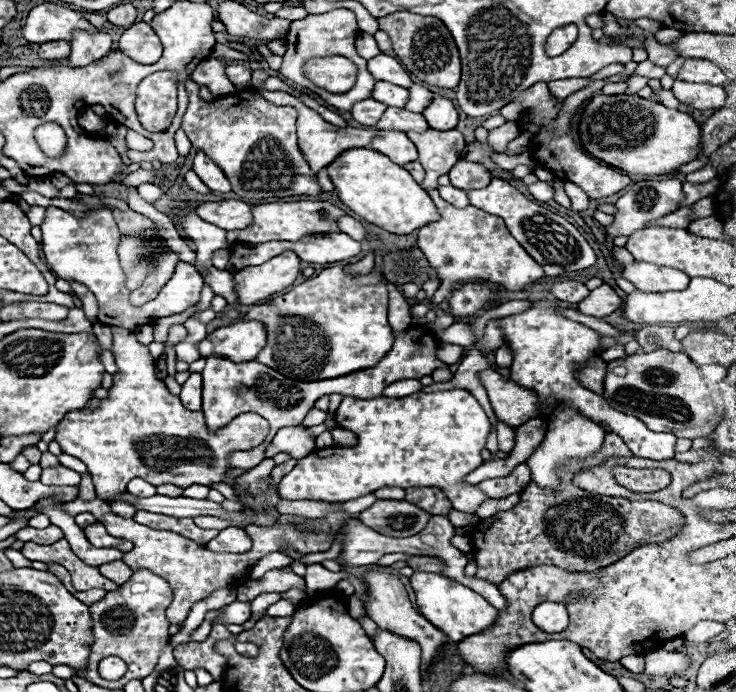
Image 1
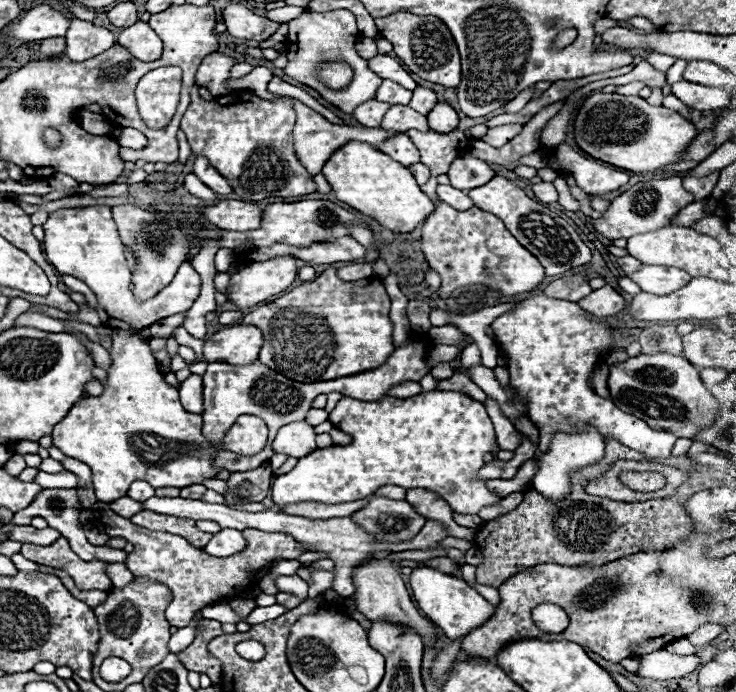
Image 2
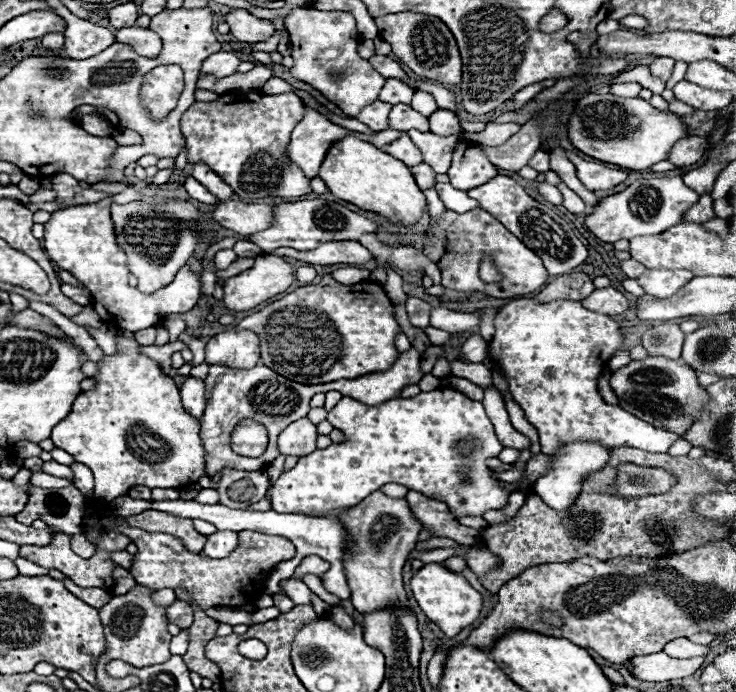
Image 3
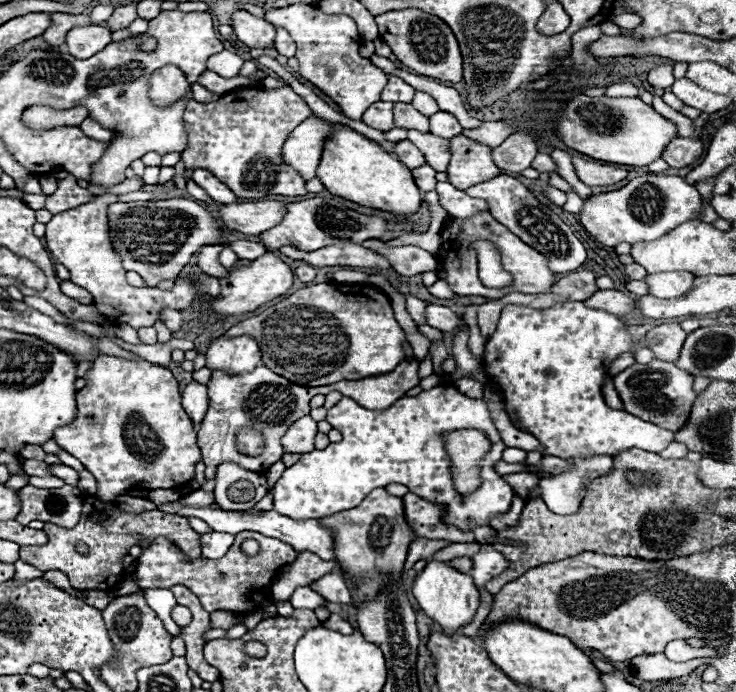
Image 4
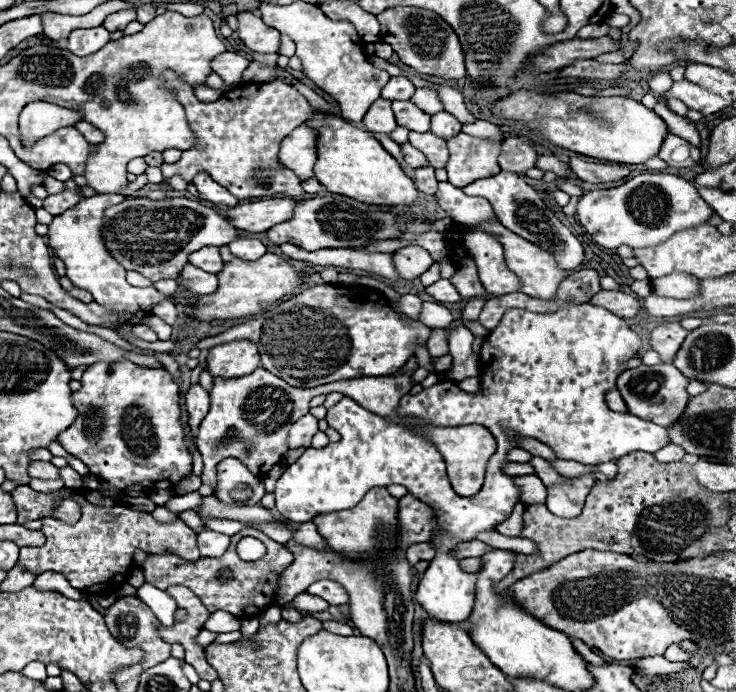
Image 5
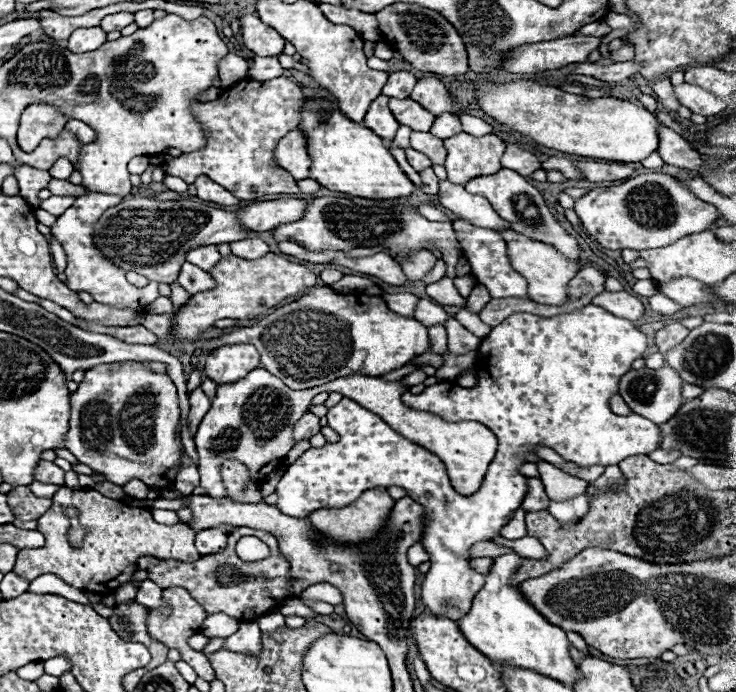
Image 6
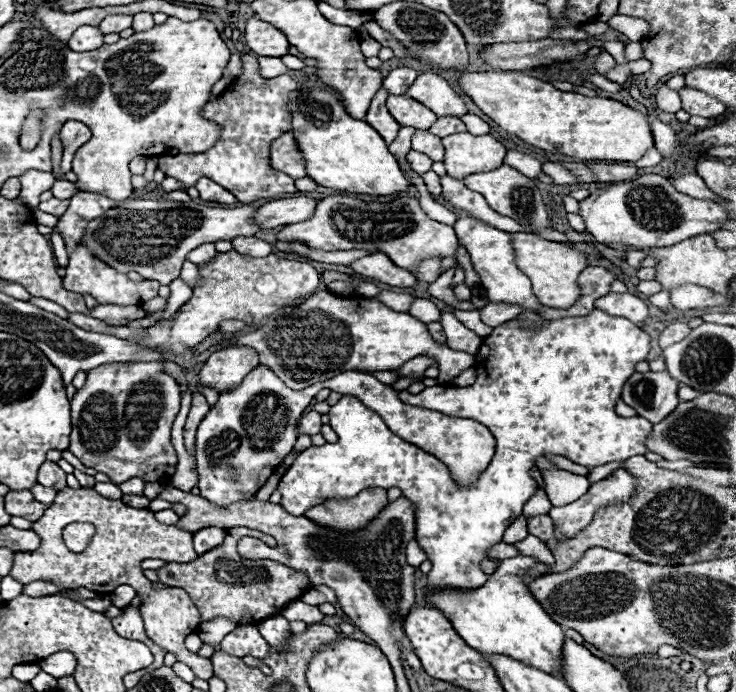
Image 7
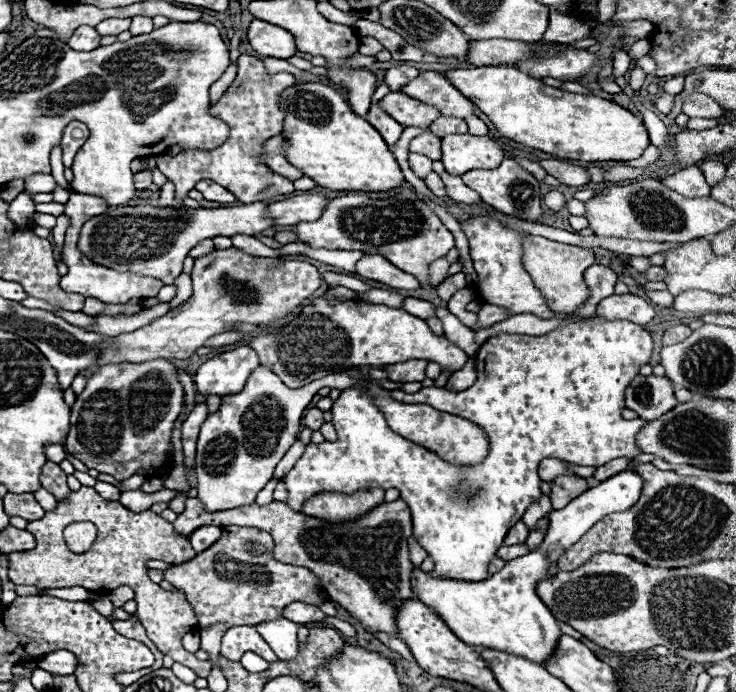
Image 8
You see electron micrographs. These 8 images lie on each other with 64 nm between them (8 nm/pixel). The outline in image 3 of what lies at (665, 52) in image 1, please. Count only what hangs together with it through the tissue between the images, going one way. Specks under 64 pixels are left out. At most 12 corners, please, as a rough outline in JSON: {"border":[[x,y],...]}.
{"border":[[654,58],[650,70],[664,82],[672,74],[672,58]]}

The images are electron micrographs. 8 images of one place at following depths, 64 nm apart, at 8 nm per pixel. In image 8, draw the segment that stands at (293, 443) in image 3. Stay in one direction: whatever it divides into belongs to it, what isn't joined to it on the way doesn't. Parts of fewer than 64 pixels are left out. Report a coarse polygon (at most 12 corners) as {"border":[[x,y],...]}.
{"border":[[312,408],[302,418],[304,428],[318,432],[324,424],[324,412]]}

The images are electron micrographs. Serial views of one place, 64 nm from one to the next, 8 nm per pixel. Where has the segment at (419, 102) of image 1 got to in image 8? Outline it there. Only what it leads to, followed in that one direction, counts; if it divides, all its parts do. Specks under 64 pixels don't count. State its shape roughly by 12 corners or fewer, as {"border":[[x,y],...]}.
{"border":[[420,72],[402,88],[442,116],[468,118],[466,100],[438,72]]}

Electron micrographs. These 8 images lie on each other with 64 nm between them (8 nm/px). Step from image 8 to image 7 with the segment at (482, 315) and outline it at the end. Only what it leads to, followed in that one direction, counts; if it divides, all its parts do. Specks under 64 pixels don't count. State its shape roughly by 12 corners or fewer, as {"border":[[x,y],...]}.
{"border":[[486,304],[482,322],[496,328],[526,312],[518,304]]}

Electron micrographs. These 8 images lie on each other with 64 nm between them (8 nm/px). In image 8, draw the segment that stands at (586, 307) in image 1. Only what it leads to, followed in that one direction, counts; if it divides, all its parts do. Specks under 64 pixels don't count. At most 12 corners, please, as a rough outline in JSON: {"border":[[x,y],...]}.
{"border":[[612,294],[600,300],[598,316],[648,324],[654,308],[640,296]]}

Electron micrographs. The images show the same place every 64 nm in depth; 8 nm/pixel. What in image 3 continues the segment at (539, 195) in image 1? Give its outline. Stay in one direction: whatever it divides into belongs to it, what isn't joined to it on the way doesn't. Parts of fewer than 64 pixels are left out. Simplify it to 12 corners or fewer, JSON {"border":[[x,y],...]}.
{"border":[[542,182],[538,194],[552,204],[562,204],[562,194],[556,186]]}

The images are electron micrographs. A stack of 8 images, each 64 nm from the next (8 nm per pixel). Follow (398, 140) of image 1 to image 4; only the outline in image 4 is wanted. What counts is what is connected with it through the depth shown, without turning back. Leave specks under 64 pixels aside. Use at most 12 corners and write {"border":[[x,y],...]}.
{"border":[[410,142],[394,144],[394,154],[408,166],[426,164],[422,152]]}

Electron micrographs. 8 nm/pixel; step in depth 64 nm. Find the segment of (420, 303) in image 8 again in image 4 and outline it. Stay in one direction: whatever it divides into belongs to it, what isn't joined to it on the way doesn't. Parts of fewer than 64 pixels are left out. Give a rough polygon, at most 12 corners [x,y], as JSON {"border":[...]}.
{"border":[[428,304],[428,326],[452,332],[466,326],[450,308]]}

